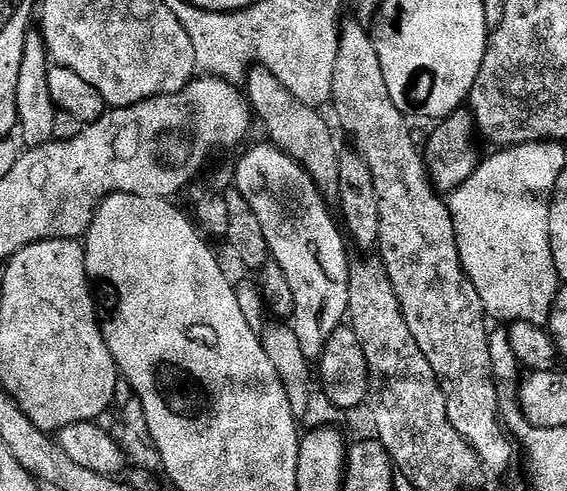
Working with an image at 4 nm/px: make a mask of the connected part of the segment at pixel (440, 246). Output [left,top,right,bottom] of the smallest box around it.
[331,20,515,474]

